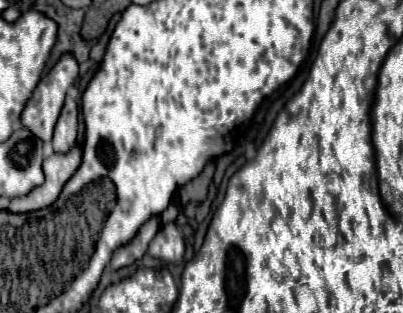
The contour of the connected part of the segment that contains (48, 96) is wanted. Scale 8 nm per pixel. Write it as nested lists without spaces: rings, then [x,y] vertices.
[[[67,52],[33,90],[33,96],[29,98],[21,114],[23,126],[33,130],[33,134],[37,134],[41,140],[49,142],[59,112],[63,108],[67,86],[71,86],[75,78],[77,78],[77,60],[71,52]]]

